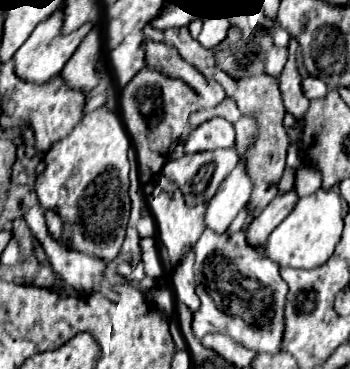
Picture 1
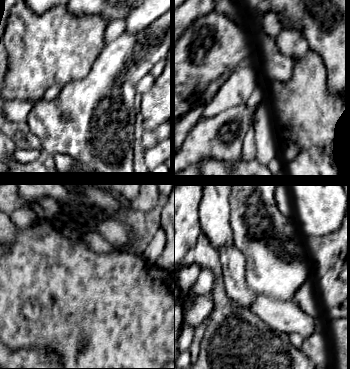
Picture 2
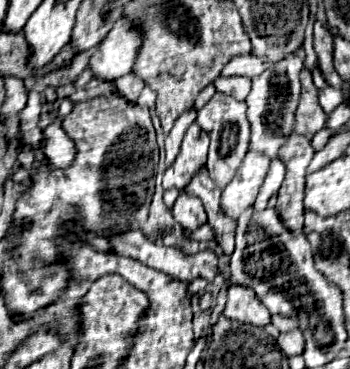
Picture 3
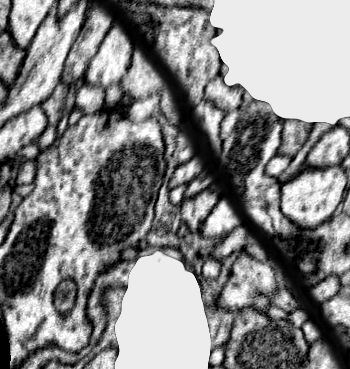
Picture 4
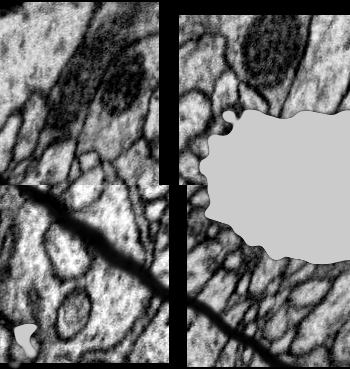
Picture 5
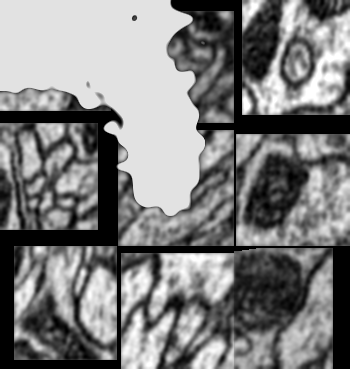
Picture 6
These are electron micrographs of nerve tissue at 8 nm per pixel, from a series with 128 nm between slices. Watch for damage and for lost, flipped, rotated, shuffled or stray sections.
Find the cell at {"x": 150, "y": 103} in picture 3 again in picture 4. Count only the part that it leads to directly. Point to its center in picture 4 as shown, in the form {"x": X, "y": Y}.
{"x": 140, "y": 110}

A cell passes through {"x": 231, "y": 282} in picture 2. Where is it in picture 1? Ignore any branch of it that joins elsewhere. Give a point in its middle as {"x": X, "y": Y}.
{"x": 184, "y": 276}

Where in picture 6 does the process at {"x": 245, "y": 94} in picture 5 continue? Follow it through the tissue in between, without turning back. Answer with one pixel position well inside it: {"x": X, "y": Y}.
{"x": 234, "y": 343}

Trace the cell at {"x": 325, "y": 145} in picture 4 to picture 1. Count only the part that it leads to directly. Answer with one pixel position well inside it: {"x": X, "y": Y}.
{"x": 281, "y": 208}

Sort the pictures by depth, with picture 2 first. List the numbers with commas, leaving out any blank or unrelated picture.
2, 1, 3, 4, 6, 5

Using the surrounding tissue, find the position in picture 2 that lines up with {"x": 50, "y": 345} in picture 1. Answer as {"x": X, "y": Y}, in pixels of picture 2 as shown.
{"x": 68, "y": 288}

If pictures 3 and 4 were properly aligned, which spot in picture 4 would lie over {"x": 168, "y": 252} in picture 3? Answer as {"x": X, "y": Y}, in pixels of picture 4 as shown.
{"x": 169, "y": 249}

